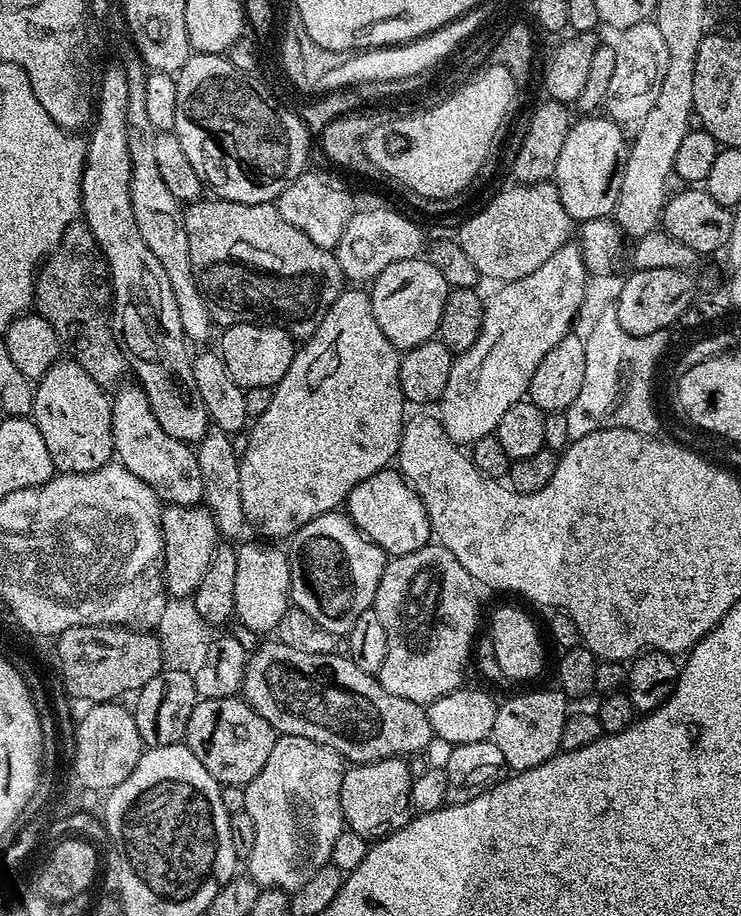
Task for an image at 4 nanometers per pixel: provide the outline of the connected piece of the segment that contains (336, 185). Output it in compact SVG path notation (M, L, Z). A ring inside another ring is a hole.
M305 170L274 201L278 214L282 214L290 226L298 226L298 230L302 230L306 238L314 242L314 246L329 250L335 249L342 238L342 230L346 230L346 222L350 222L354 211L351 190L339 180L341 177L335 171L332 172Z

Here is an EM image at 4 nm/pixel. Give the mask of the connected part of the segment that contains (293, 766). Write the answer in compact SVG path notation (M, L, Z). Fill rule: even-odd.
M280 736L274 742L274 750L270 750L270 758L266 758L266 766L262 766L262 770L257 776L246 785L245 792L245 808L244 811L250 814L251 820L254 822L254 850L246 858L247 875L252 877L254 883L259 884L261 888L280 888L283 892L289 894L301 888L315 874L317 870L322 870L324 864L329 863L334 850L334 838L338 838L338 834L345 831L346 825L344 815L342 814L342 802L339 796L342 794L342 778L346 771L345 761L334 750L330 750L326 746L322 746L318 742L310 742L310 738L298 738L297 736Z

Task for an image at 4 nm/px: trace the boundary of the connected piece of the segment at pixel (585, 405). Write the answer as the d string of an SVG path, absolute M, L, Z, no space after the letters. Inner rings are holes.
M608 304L602 309L594 324L591 326L588 336L585 335L586 346L586 371L582 380L581 393L566 410L566 426L569 427L570 441L584 438L586 434L602 429L628 429L640 433L642 430L652 430L659 422L660 415L678 415L681 429L688 430L696 426L696 415L688 412L688 403L682 400L681 394L675 388L662 392L654 390L654 378L658 364L668 348L669 331L655 331L654 334L644 336L627 334L618 322L618 314L615 305Z

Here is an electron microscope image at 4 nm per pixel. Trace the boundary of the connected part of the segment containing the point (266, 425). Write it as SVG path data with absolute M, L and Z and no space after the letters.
M345 287L344 291L340 293L340 297L334 302L334 306L330 306L330 310L326 310L326 318L322 318L318 330L314 330L314 334L307 337L297 347L294 358L290 362L290 370L286 370L286 374L272 389L269 408L261 416L257 416L251 421L250 431L247 433L249 446L246 449L246 454L243 454L239 459L241 470L239 481L242 486L243 513L247 523L261 532L261 537L284 536L283 538L290 538L299 528L306 526L306 522L310 522L327 512L337 511L347 501L350 490L354 490L354 486L358 486L358 482L366 482L366 478L378 474L397 459L400 439L406 423L406 411L404 412L406 401L400 385L402 352L401 349L392 345L390 338L386 338L386 334L382 334L382 330L378 327L378 322L374 318L372 297L365 289L363 292L360 288L363 287Z

